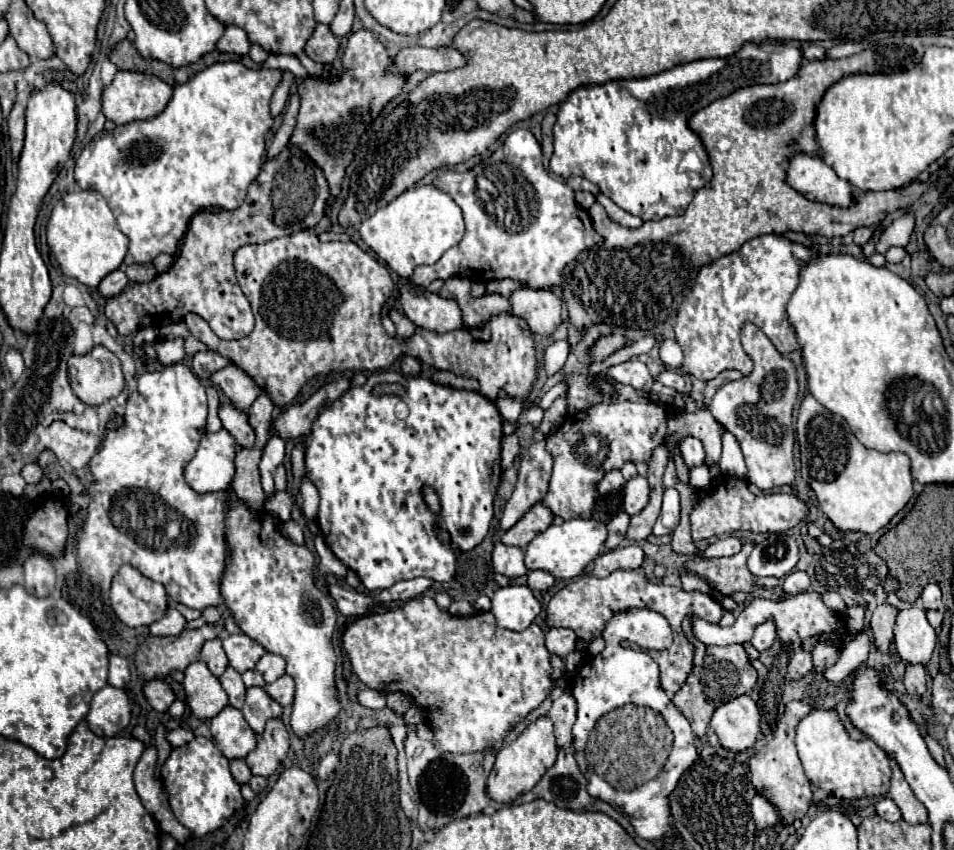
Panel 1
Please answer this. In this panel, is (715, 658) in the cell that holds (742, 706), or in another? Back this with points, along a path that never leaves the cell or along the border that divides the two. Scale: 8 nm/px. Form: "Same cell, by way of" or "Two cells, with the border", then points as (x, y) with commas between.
Two cells, with the border (710, 731), (710, 722), (717, 707), (737, 697), (748, 694), (753, 695)

